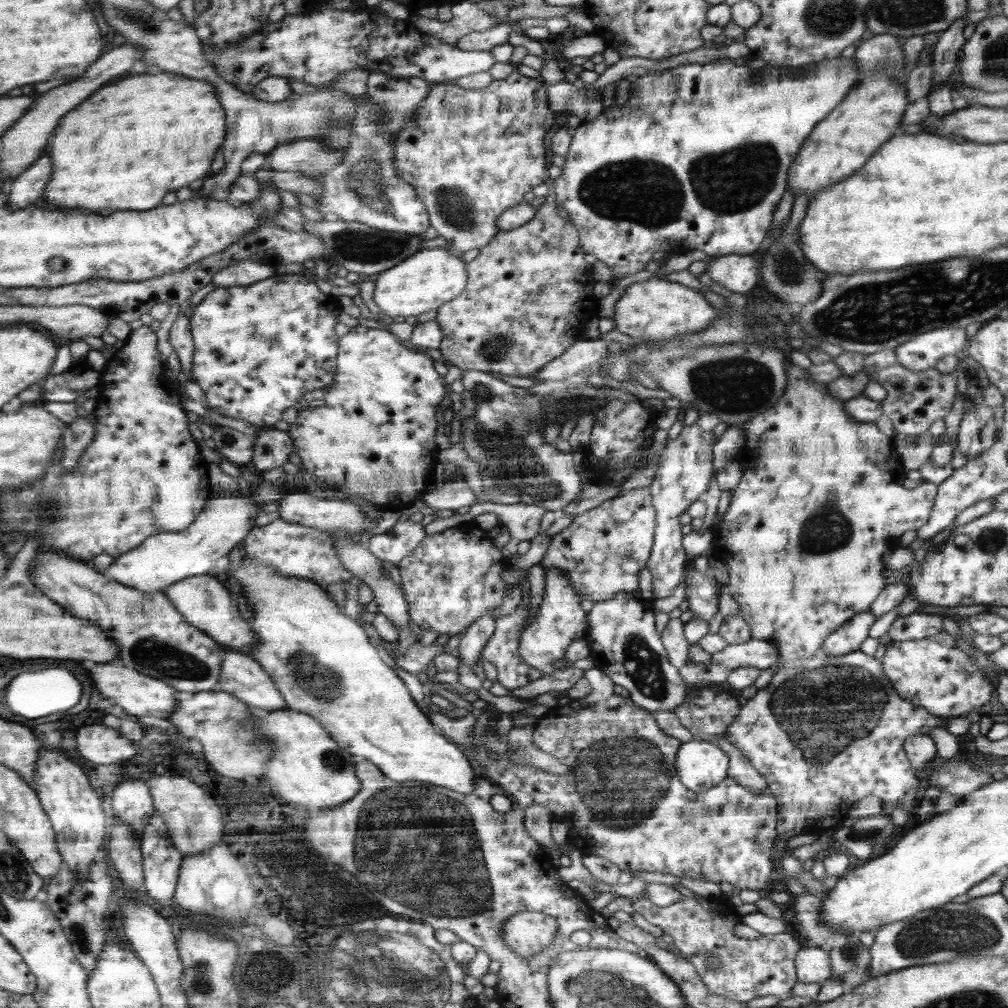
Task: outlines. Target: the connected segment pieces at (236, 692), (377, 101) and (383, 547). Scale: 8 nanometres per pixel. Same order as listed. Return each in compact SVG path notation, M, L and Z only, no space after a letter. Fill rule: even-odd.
M226 650L221 686L240 700L257 709L286 710L287 704L275 679L254 657Z
M380 72L369 74L367 82L372 104L386 112L387 127L394 134L416 118L422 100L430 94L430 86L422 78L394 80Z
M398 521L390 530L372 536L366 547L379 560L399 564L427 537L424 528L418 522Z

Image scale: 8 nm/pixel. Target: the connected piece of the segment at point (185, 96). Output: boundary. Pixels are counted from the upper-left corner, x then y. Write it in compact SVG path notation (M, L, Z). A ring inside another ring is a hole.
M155 71L151 74L141 74L135 77L127 75L119 82L105 85L100 92L92 95L92 100L86 100L82 106L79 106L72 112L68 112L65 122L57 129L52 142L52 159L54 159L54 174L52 174L52 182L48 184L46 194L42 196L41 202L46 205L57 208L76 209L78 206L84 208L92 208L92 210L104 210L104 208L112 208L112 210L132 210L147 211L150 208L156 208L162 205L164 198L170 192L178 192L181 188L188 187L192 182L196 182L198 178L206 179L209 168L214 166L214 160L218 156L218 152L223 150L223 144L228 138L228 113L224 108L223 100L216 93L216 85L208 80L192 79L186 75L174 72Z

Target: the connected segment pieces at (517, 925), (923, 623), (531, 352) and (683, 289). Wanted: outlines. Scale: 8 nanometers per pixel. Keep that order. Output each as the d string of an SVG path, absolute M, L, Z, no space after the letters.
M526 911L504 923L503 940L518 957L532 958L554 946L555 917L538 911Z
M916 612L894 620L888 636L894 643L907 640L920 640L934 636L944 629L940 614Z
M549 195L545 197L544 202L540 205L534 218L530 218L526 224L519 226L518 228L509 231L499 231L499 234L484 248L480 249L477 257L468 263L467 271L470 273L470 282L467 284L466 290L462 294L458 295L450 303L444 303L442 307L436 311L436 319L438 325L443 330L444 339L442 341L440 352L446 360L448 360L453 366L456 366L462 375L466 371L478 370L482 372L488 372L492 374L502 374L502 376L520 376L528 377L534 376L536 372L540 372L542 368L561 356L576 340L576 332L580 332L582 324L589 322L593 319L597 312L596 304L598 304L599 298L592 294L592 288L596 284L596 280L592 276L588 276L590 272L590 266L588 262L584 260L585 249L580 244L579 231L571 222L564 220L556 210L556 203L553 196Z
M652 277L628 286L615 305L614 324L624 335L648 343L690 337L707 331L716 319L716 310L698 294L697 288Z

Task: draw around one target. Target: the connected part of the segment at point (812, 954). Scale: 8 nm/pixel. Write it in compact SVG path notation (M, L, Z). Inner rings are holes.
M819 947L804 948L795 959L795 964L798 966L798 981L805 984L822 984L833 976L832 960L828 952Z

